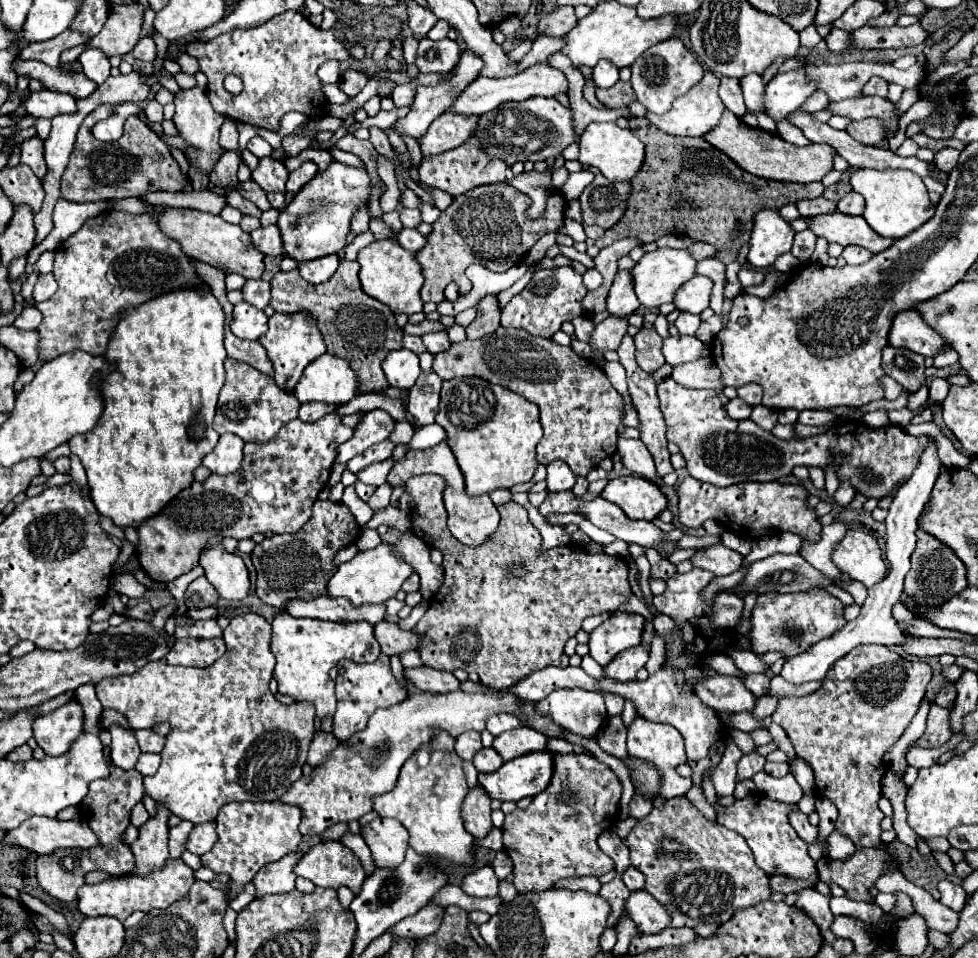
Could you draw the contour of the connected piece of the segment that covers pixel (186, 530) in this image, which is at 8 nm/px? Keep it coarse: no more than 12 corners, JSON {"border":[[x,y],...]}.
{"border":[[327,414],[245,444],[139,528],[155,582],[213,538],[297,532],[353,436]]}

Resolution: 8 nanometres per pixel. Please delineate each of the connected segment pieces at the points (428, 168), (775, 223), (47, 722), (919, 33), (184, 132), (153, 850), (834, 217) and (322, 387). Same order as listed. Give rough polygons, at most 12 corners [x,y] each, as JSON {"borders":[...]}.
{"borders":[[[479,140],[423,160],[421,182],[451,196],[505,182]],[[759,212],[747,260],[771,266],[791,250],[791,224],[779,212]],[[77,700],[39,716],[33,736],[63,756],[83,732]],[[917,22],[907,28],[851,32],[857,48],[915,48],[931,34]],[[195,86],[175,96],[187,162],[207,176],[223,156],[225,116]],[[165,804],[139,828],[131,844],[133,874],[161,868],[169,858],[169,816]],[[813,216],[815,236],[879,254],[893,244],[873,236],[863,216]],[[325,354],[305,368],[301,404],[339,406],[355,396],[349,362]]]}

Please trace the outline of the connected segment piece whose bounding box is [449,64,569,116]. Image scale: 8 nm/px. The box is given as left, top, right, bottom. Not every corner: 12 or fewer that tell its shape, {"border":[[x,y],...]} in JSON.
{"border":[[547,64],[517,76],[473,80],[449,112],[481,116],[501,102],[569,92]]}

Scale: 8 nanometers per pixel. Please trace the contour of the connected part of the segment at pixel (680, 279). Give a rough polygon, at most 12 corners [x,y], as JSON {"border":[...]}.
{"border":[[657,248],[631,270],[645,308],[671,302],[693,278],[687,250]]}

